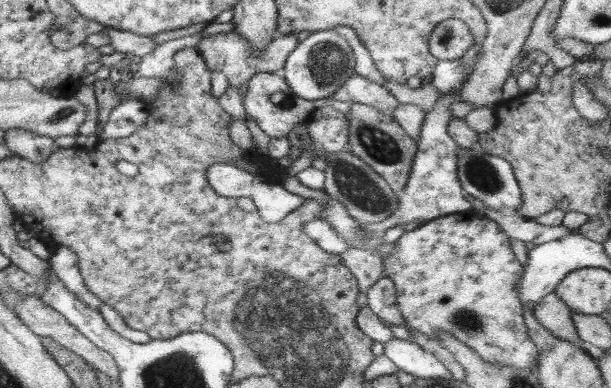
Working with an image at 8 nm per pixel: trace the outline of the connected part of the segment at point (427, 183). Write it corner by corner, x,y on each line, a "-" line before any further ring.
457,91
440,95
438,101
434,103
433,110
426,113
411,174
407,184
404,186
405,193
398,198
398,207
389,218
367,225
357,223
357,226
362,228
366,235
382,235
395,226
408,228
447,214
464,213
472,209
473,206
463,195
463,187
458,179
457,161
459,146
448,133
448,124
453,118
450,113
450,106
459,100
459,92

